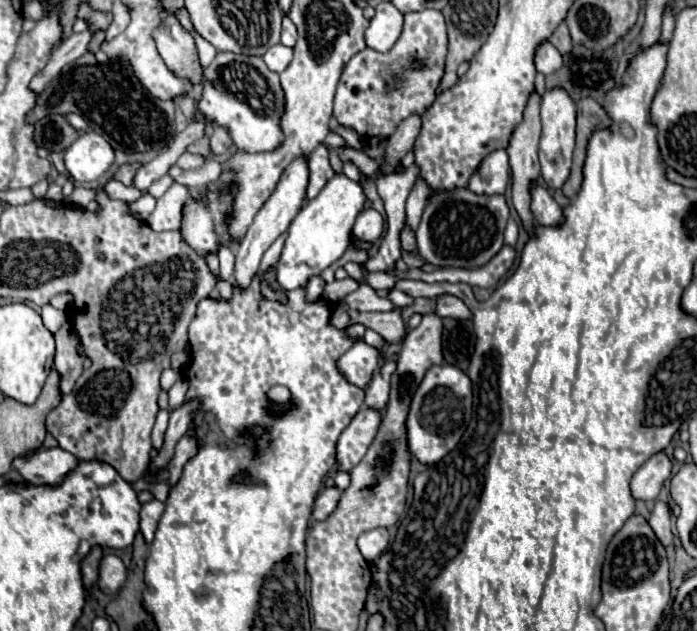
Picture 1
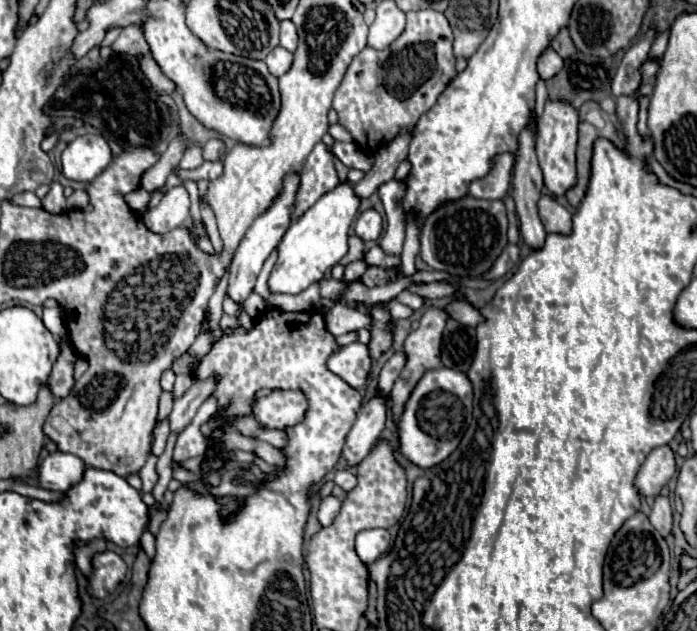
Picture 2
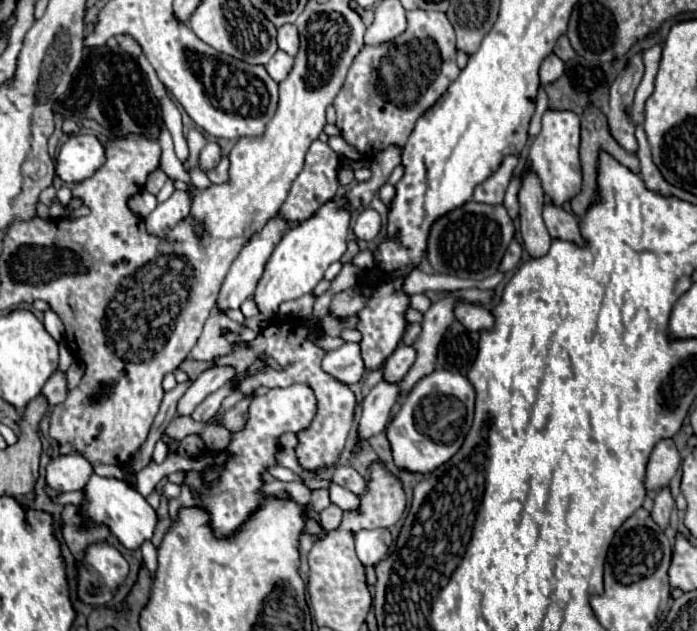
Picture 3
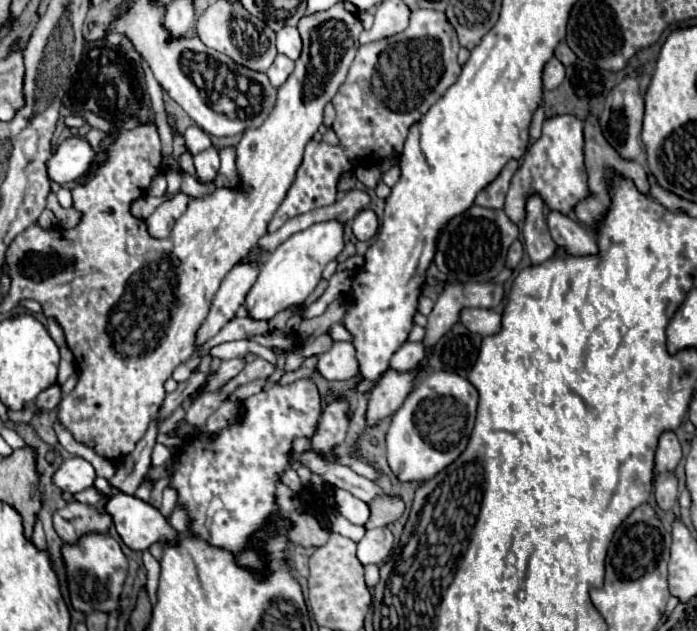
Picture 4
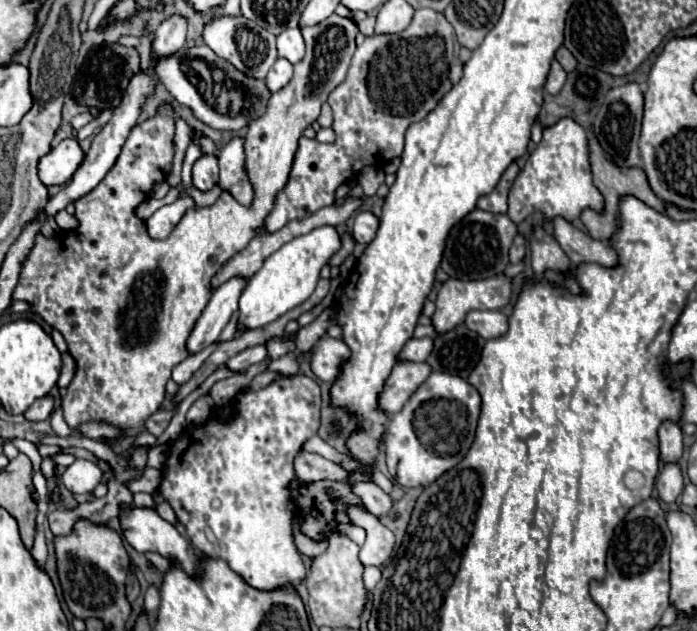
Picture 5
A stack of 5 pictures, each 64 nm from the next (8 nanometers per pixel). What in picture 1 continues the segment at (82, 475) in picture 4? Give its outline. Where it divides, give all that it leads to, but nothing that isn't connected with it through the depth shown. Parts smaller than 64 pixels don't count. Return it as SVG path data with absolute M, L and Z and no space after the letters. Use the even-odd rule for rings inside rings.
M38 448L32 456L16 458L14 468L36 486L60 486L64 478L78 466L76 456L62 448Z

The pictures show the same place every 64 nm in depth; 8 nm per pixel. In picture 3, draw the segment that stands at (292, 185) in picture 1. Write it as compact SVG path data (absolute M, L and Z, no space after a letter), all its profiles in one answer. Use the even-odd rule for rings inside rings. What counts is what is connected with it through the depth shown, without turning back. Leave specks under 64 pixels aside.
M274 216L274 218L264 226L264 230L262 230L260 234L256 234L256 236L244 246L244 250L240 252L240 256L234 260L234 264L232 264L232 268L230 268L230 272L228 272L228 276L226 276L226 280L222 282L222 288L220 288L220 294L218 294L218 300L216 300L218 310L220 310L222 314L226 314L226 310L236 310L236 308L240 308L240 304L242 304L248 296L252 296L252 292L254 292L254 288L256 288L256 284L258 284L258 280L260 280L260 276L262 276L264 264L266 264L268 256L272 254L272 248L280 242L284 228L286 228L286 222L284 222L280 216Z

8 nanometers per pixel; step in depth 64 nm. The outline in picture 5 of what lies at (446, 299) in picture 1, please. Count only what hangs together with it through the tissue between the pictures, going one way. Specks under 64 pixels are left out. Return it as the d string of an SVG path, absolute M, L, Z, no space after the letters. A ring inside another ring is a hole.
M474 310L466 316L466 326L484 340L500 338L508 332L508 316L500 310Z

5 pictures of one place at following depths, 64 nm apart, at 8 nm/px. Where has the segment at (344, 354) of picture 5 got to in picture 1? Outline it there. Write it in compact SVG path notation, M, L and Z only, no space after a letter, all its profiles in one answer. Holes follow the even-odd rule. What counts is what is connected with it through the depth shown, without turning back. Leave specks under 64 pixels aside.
M358 340L358 342L354 342L354 346L348 352L344 352L336 360L336 366L350 384L354 384L358 388L366 388L372 372L378 366L378 358L380 358L380 352L376 348Z

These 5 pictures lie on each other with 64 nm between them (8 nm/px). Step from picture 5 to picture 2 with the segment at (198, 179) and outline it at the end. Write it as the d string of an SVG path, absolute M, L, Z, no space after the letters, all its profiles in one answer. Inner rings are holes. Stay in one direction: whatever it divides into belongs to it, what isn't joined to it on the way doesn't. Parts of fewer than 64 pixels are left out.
M218 138L208 140L208 142L204 144L204 148L202 148L202 156L204 156L206 162L216 162L216 160L220 160L224 152L226 152L226 146L224 146L224 142L218 140Z

